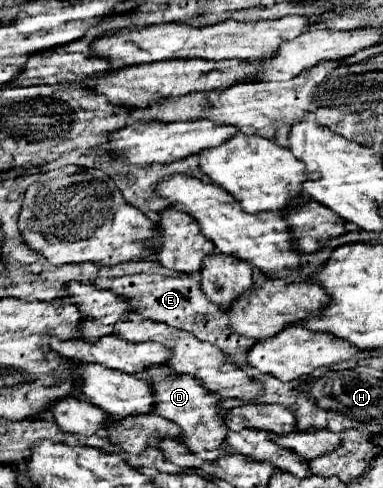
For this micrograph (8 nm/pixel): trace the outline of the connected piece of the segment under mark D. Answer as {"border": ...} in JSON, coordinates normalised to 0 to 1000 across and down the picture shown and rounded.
{"border":[[[439,768],[428,777],[397,777],[397,797],[407,814],[402,846],[423,850],[428,859],[454,863],[475,875],[475,908],[517,936],[527,936],[538,949],[564,945],[574,932],[585,932],[585,904],[595,891],[595,875],[585,867],[585,838],[574,834],[580,814],[538,801],[538,793],[491,768]]]}

